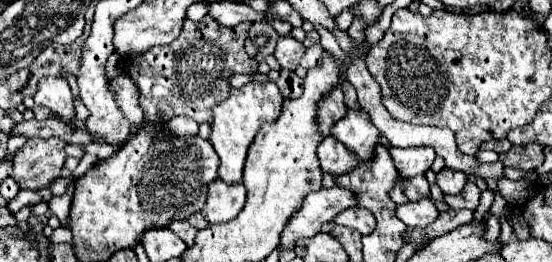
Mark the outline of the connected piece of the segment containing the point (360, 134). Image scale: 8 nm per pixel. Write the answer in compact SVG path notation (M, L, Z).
M347 108L347 114L333 124L331 134L357 156L357 162L371 162L375 158L375 148L381 144L381 132L363 108Z

